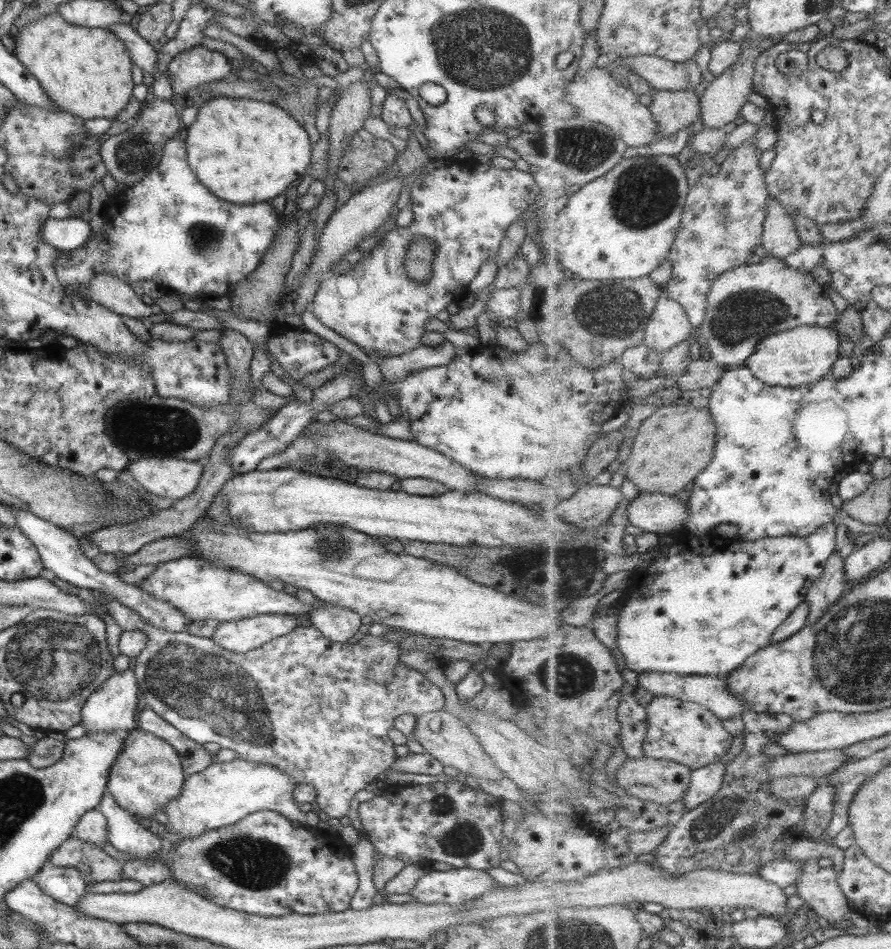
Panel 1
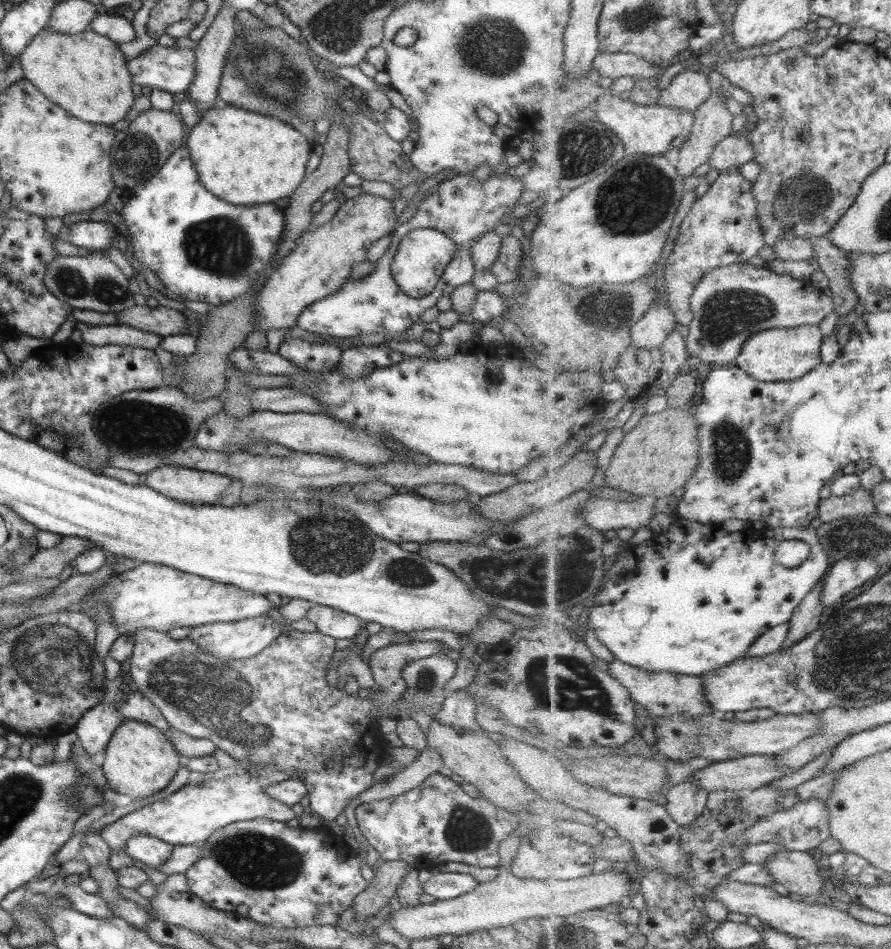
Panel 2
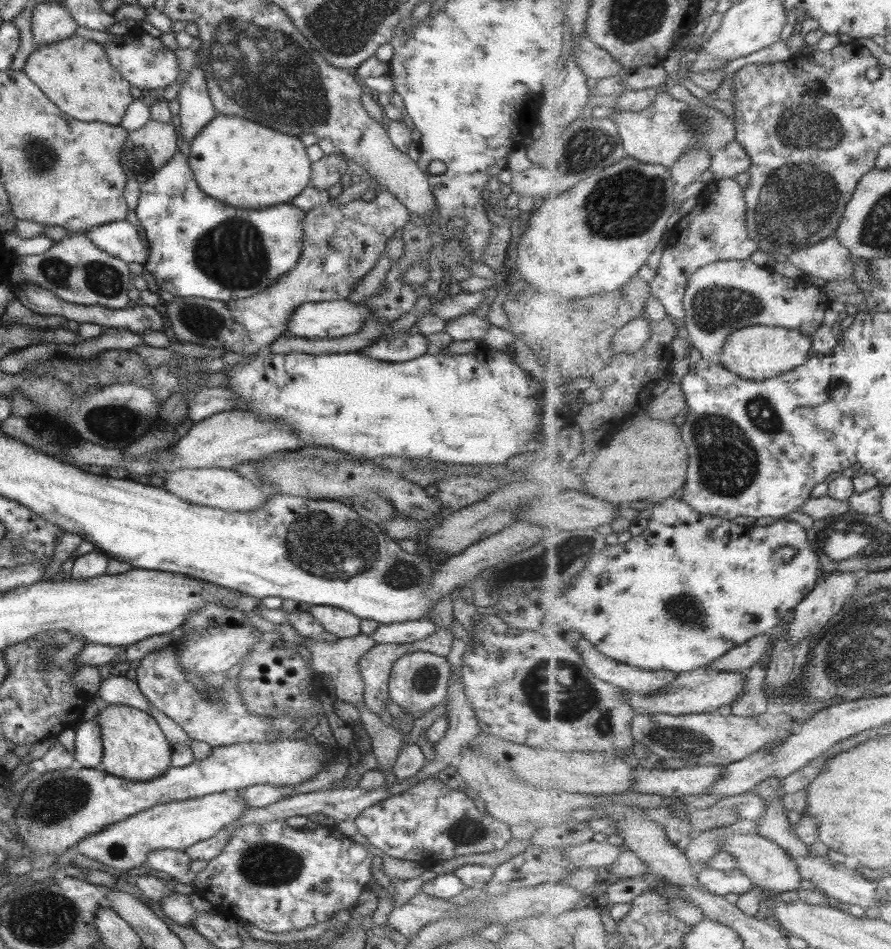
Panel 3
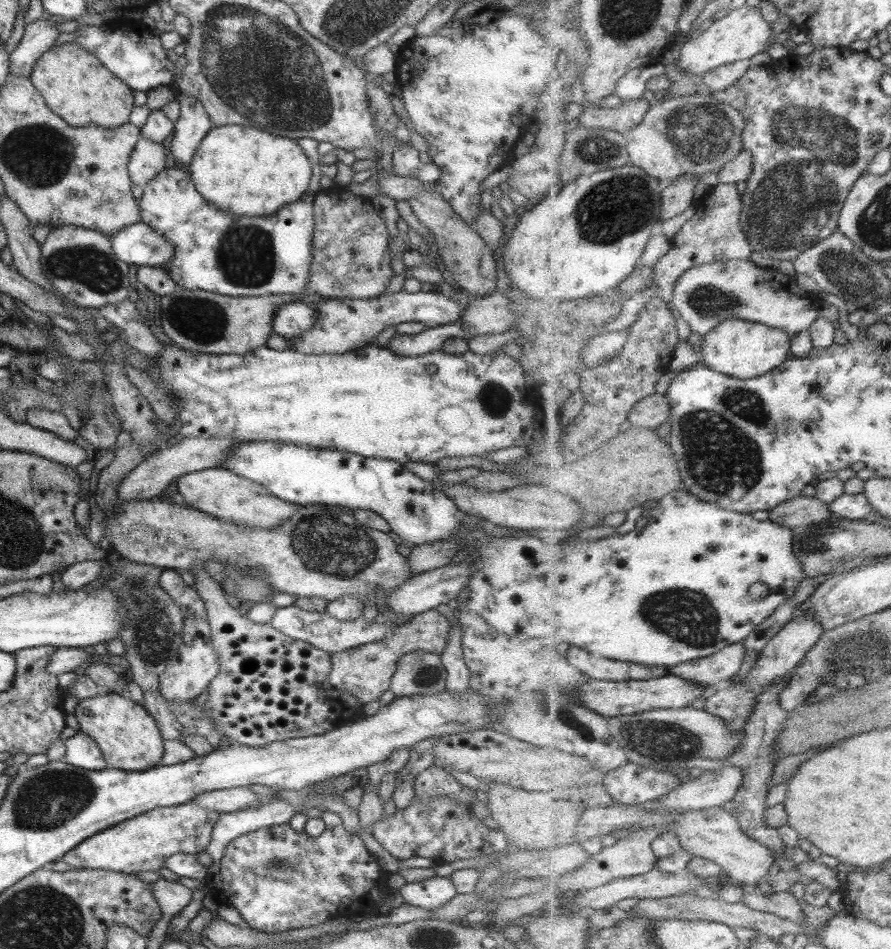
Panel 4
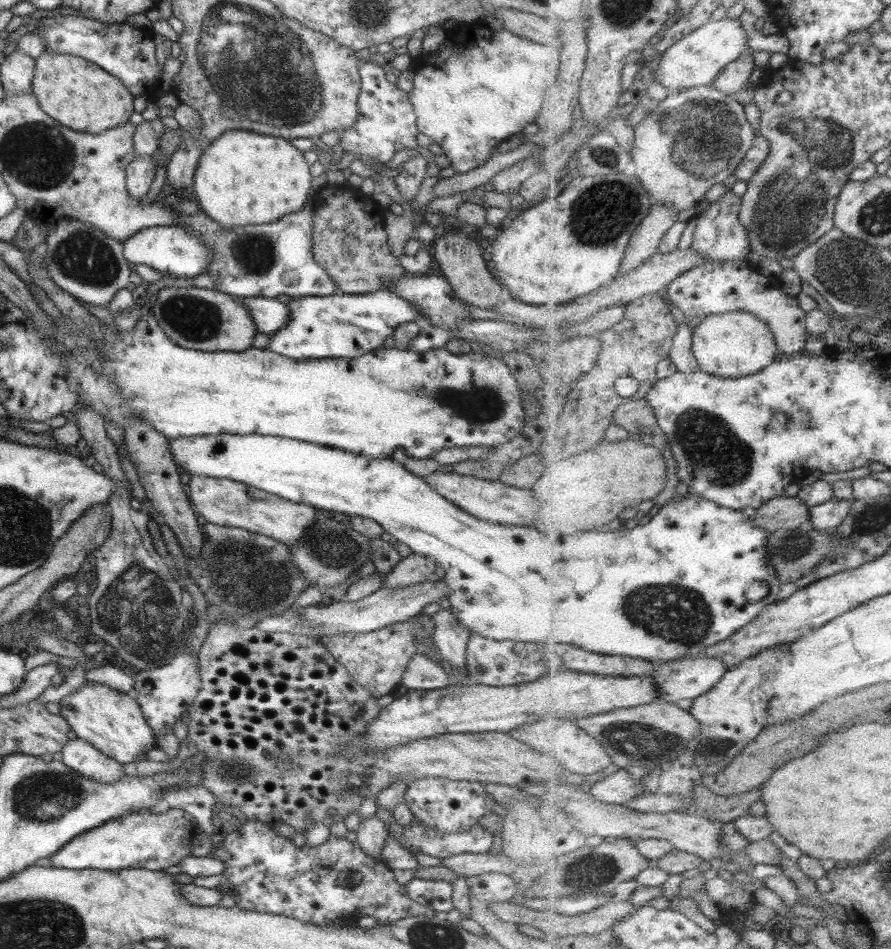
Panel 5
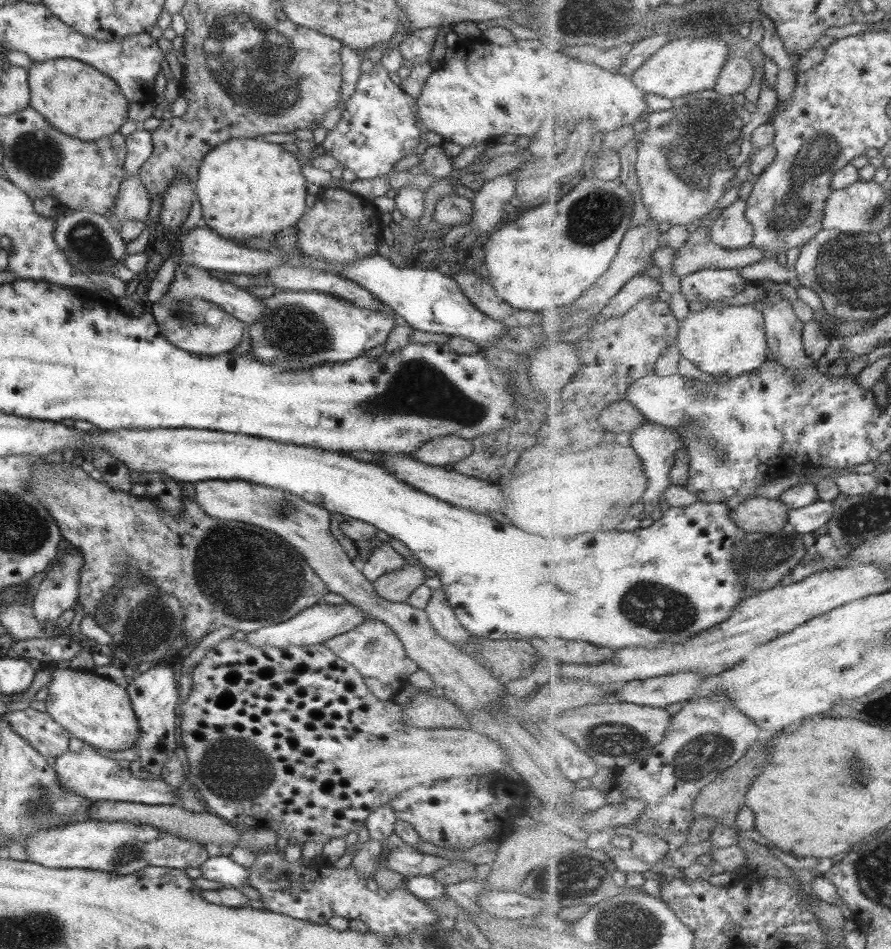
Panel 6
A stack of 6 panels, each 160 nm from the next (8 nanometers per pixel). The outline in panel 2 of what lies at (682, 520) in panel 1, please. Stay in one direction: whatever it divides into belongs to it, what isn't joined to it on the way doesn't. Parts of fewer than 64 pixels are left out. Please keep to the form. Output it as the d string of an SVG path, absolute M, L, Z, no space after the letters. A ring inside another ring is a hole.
M632 497L627 501L597 498L584 506L582 516L588 526L600 531L617 528L637 530L648 527L655 516L653 498Z

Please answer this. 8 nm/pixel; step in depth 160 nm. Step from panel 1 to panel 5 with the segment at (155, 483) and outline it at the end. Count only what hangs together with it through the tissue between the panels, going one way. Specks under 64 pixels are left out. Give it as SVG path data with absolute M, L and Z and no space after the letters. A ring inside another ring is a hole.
M193 476L189 479L188 487L190 507L198 516L203 516L205 522L256 532L271 537L285 547L296 544L304 537L306 527L316 522L315 512L318 510L312 506L289 502L246 484Z

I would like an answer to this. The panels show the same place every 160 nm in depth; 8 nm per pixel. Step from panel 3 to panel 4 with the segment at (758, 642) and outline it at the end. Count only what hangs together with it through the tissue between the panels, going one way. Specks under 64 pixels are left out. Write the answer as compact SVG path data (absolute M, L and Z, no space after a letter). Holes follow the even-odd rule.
M733 643L731 646L723 648L715 655L704 659L693 659L688 663L678 664L671 667L669 674L683 676L687 680L694 680L704 686L715 686L725 680L733 680L742 669L744 656L746 653L745 645Z

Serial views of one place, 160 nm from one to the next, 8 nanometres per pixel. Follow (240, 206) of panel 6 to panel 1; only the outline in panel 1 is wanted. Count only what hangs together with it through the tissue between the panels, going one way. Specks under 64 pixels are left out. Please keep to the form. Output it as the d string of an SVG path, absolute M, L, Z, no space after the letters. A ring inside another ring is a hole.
M213 97L208 101L205 101L197 111L195 120L187 128L187 136L185 136L185 148L186 148L186 161L191 170L195 173L195 176L199 178L199 182L209 192L213 192L217 198L225 200L225 202L233 202L233 204L257 204L257 202L269 202L272 198L275 198L277 194L284 194L285 188L293 182L298 180L310 163L311 148L309 147L310 142L305 132L305 129L295 121L293 118L289 118L283 110L275 108L272 103L261 102L253 99L245 98L227 98L227 97Z

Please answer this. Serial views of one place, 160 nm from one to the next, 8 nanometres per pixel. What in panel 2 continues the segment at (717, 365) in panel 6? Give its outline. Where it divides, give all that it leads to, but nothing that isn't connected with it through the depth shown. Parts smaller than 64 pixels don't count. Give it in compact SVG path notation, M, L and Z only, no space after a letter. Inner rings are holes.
M817 325L771 329L751 336L735 364L757 380L797 380L807 376L809 372L823 364L823 356L821 355L823 342L823 334Z

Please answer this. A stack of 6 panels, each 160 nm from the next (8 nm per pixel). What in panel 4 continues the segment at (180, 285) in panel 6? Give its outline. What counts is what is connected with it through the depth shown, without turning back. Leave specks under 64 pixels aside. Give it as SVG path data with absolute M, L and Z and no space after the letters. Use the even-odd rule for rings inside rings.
M295 301L275 307L272 314L271 330L273 330L273 334L289 340L307 332L313 324L315 322L312 304Z

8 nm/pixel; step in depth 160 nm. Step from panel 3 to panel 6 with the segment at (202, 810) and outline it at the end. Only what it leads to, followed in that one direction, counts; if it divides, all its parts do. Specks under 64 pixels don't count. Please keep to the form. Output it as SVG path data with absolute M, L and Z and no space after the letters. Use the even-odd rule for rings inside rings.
M81 821L51 827L25 840L27 860L44 868L86 869L113 875L129 875L145 867L199 869L207 859L200 844L179 839L148 825L127 822Z

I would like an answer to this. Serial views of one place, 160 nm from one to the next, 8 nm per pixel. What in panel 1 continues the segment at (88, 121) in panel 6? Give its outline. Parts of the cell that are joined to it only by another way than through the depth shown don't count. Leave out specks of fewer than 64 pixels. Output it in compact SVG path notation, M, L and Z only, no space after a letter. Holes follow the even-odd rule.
M54 12L47 16L40 16L31 24L22 26L21 30L11 32L14 40L15 58L35 77L45 96L61 111L91 120L105 118L113 121L131 98L131 58L124 44L118 37L106 28L85 28L67 24L59 13Z

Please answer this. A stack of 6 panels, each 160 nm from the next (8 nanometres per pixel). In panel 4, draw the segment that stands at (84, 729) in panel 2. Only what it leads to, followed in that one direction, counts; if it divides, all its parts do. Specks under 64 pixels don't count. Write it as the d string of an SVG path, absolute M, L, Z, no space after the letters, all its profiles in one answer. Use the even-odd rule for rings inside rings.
M77 731L69 738L63 739L64 761L83 770L100 771L107 767L100 748L84 732Z

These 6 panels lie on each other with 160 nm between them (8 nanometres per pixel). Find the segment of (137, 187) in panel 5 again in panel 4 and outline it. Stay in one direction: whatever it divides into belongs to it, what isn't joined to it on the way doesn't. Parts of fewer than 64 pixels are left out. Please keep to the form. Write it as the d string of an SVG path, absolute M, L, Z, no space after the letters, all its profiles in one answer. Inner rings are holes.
M139 137L129 158L126 169L132 184L142 187L165 168L165 152L161 142L151 142Z

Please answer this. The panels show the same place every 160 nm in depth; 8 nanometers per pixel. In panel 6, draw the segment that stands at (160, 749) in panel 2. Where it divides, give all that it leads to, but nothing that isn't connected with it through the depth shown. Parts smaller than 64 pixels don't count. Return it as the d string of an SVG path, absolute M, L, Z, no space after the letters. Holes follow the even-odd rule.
M50 666L45 712L71 737L100 750L122 751L131 747L139 731L125 686L92 671Z

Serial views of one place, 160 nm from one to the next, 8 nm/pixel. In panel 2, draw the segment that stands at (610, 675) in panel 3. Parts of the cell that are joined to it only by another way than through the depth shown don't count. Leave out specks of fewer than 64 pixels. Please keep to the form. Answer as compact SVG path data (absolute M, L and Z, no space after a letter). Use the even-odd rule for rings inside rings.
M616 658L607 665L607 671L629 689L632 698L645 708L647 716L650 714L651 717L655 718L676 712L684 712L684 714L695 717L702 717L709 713L715 714L715 710L712 710L712 704L706 699L706 685L702 676L648 671L621 662Z

